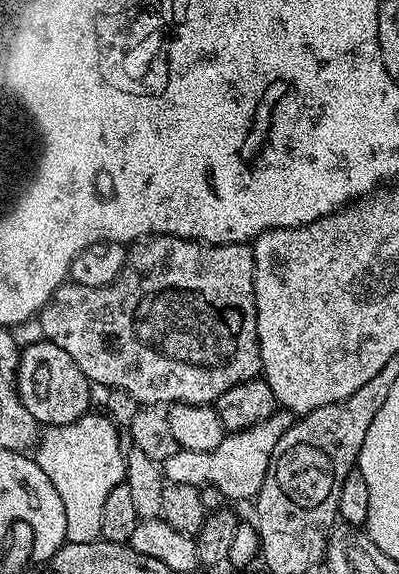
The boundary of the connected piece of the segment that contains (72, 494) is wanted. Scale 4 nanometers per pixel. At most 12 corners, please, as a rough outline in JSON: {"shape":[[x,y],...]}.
{"shape":[[106,414],[39,436],[37,462],[65,505],[68,543],[101,536],[125,479]]}

